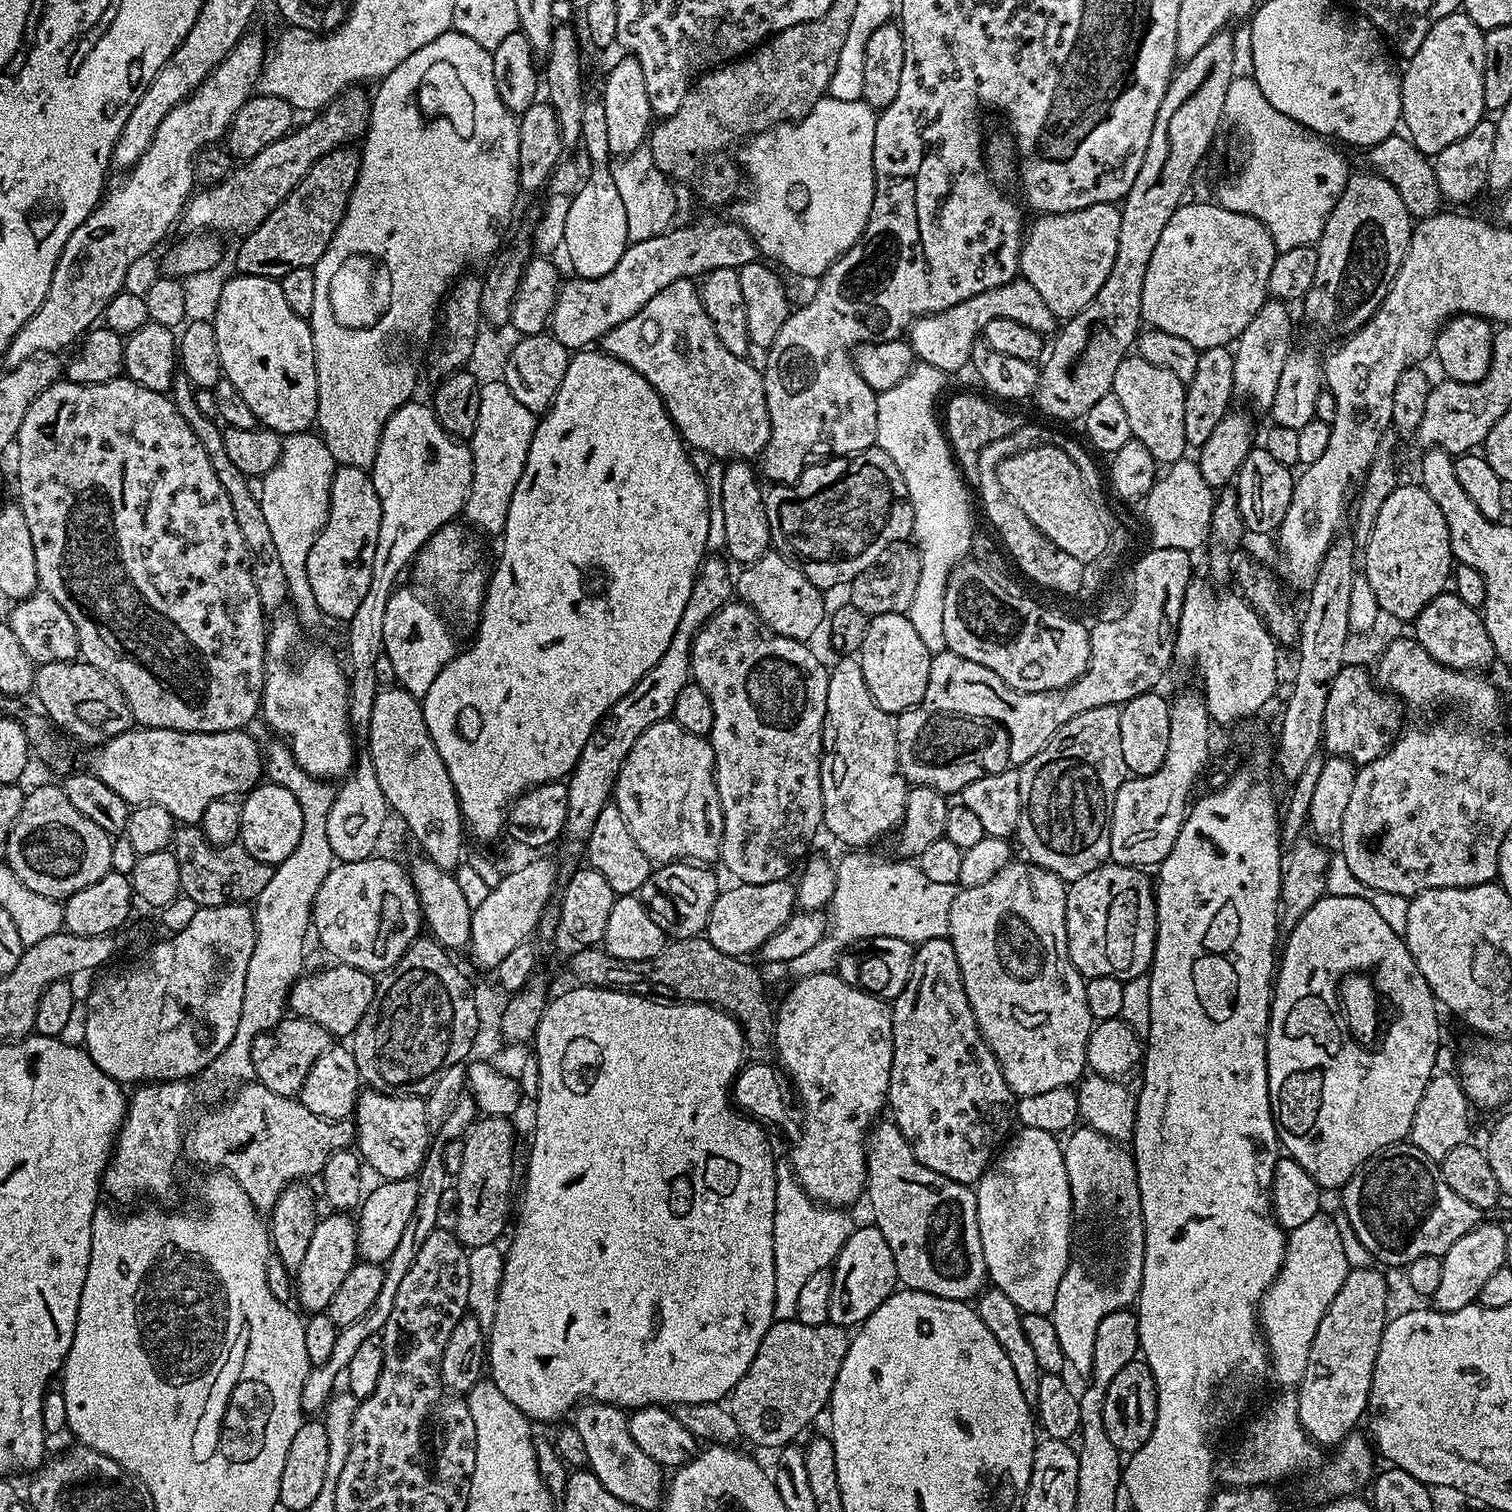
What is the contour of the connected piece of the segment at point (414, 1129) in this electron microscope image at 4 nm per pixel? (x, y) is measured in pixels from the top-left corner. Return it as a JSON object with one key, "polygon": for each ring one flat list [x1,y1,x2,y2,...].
{"polygon":[[361,1091,354,1113,354,1144,361,1161,381,1181,413,1179,424,1165,430,1145,425,1101,419,1096,387,1096,385,1092]]}

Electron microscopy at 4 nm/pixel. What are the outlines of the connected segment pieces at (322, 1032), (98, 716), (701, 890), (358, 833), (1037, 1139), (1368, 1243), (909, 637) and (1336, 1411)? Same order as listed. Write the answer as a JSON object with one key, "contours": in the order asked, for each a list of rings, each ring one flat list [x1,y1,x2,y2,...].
{"contours":[[[285,1018,268,1032,254,1038,250,1058,254,1062,254,1077,266,1090,274,1090,279,1096,299,1097,302,1082,310,1074,310,1066,330,1046,328,1031,309,1020]],[[77,658,66,662,46,662,35,669,36,677,32,683,34,697,41,704,39,707,45,716,51,720,57,729,62,728,69,732,76,740,81,740,84,744,99,746,105,744,110,738,128,731,133,727,134,721,132,711,118,686,102,670,84,663,83,659]],[[696,862,661,864,641,886,639,898,646,906,650,918,662,926,665,937,672,940,685,940,701,935,707,929,710,910,720,897,722,884,716,881,713,869]],[[367,754,357,755,352,771,343,777,342,783,336,788,334,806,330,806,330,819,326,821,326,834,330,838,330,850,333,857,340,862,358,862,373,855,377,851,376,843,384,832,384,823,390,817,390,809,382,794,382,786,378,786,378,774,374,774,374,762]],[[1021,1127,1019,1131,1003,1145,1002,1151,988,1165,975,1185,976,1217,988,1271,987,1279,991,1287,1000,1288,1002,1294,1006,1294,1006,1298,1010,1298,1010,1302,1018,1306,1021,1314,1029,1312,1047,1316,1051,1313,1054,1297,1058,1294,1058,1282,1062,1282,1062,1274,1066,1274,1069,1259,1073,1255,1072,1195,1070,1182,1066,1178,1061,1141,1046,1130]],[[1410,1142,1391,1144,1389,1148,1374,1153,1345,1182,1342,1195,1342,1211,1348,1216,1358,1241,1362,1242,1372,1258,1380,1259,1379,1263,1384,1266,1406,1266,1419,1256,1441,1257,1446,1250,1450,1250,1450,1246,1454,1246,1454,1242,1458,1242,1458,1238,1462,1238,1462,1234,1474,1230,1482,1220,1481,1209,1470,1206,1466,1198,1454,1194,1454,1190,1446,1186,1439,1163,1422,1154,1422,1150]],[[902,612,871,617,866,638,858,653,862,675,866,677,866,686,870,686,874,702,878,702,880,709,889,714,905,712,907,708,922,702,922,694,926,694,926,682,930,682,932,657,933,653,926,650,922,638]],[[1374,1267,1351,1269,1346,1282,1342,1282,1342,1290,1334,1294,1334,1302,1330,1302,1330,1310,1322,1314,1318,1334,1314,1334,1314,1342,1310,1342,1306,1374,1302,1374,1295,1389,1298,1418,1309,1436,1321,1446,1339,1446,1357,1431,1356,1423,1359,1420,1361,1423,1368,1411,1374,1362,1388,1318,1385,1273]]]}

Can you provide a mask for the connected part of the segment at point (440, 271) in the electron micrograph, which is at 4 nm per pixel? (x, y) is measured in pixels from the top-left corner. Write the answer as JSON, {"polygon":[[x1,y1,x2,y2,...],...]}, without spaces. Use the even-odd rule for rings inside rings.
{"polygon":[[453,30,443,32,434,42,426,42,422,50,414,50,406,62,402,62,388,76,379,81,376,96,370,100,368,130,363,137,360,153,360,169,346,214,326,246,326,254,318,258,314,274,314,310,310,317,314,354,316,355,316,377,318,378,318,410,316,424,319,435,323,436,330,454,334,454,337,465,358,466,371,469,384,423,394,414,396,408,402,407,413,399,412,391,416,388,416,368,408,360,400,357,399,336,408,336,416,332,428,319,437,315,438,305,444,300,450,285,465,271,467,264,475,260,495,257,500,244,500,223,512,216,512,207,516,196,521,195,518,182,518,134,520,126,517,117,505,106,496,89,494,62,492,53,468,38,466,34]]}

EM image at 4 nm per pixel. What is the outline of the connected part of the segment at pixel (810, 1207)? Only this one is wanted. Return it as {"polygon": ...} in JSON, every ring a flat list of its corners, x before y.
{"polygon":[[787,1159,776,1161,774,1182,774,1317,794,1320,802,1286,817,1270,832,1268,846,1238,854,1230,847,1211,810,1199]]}

